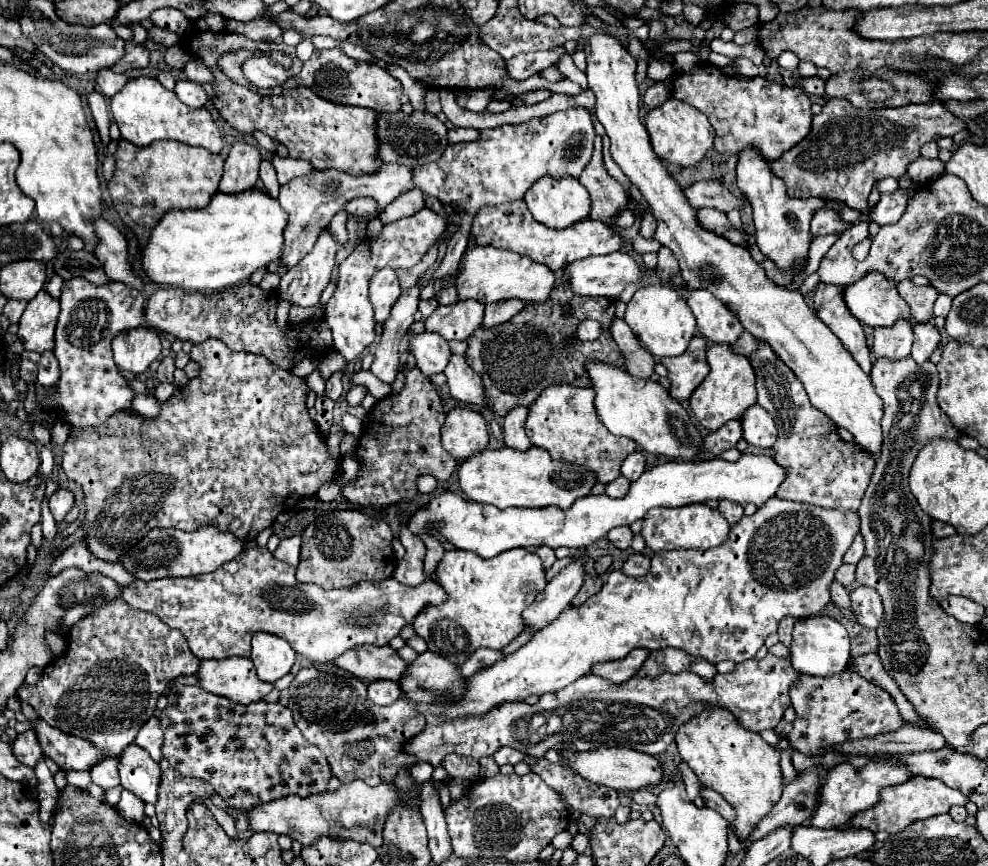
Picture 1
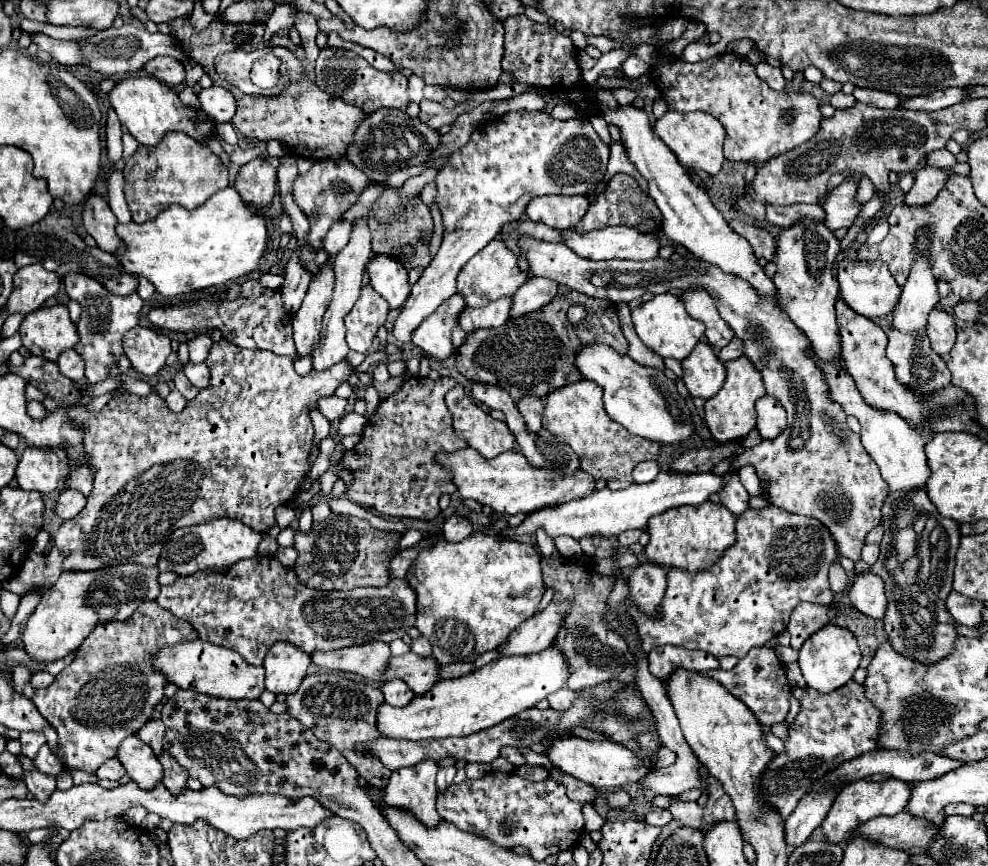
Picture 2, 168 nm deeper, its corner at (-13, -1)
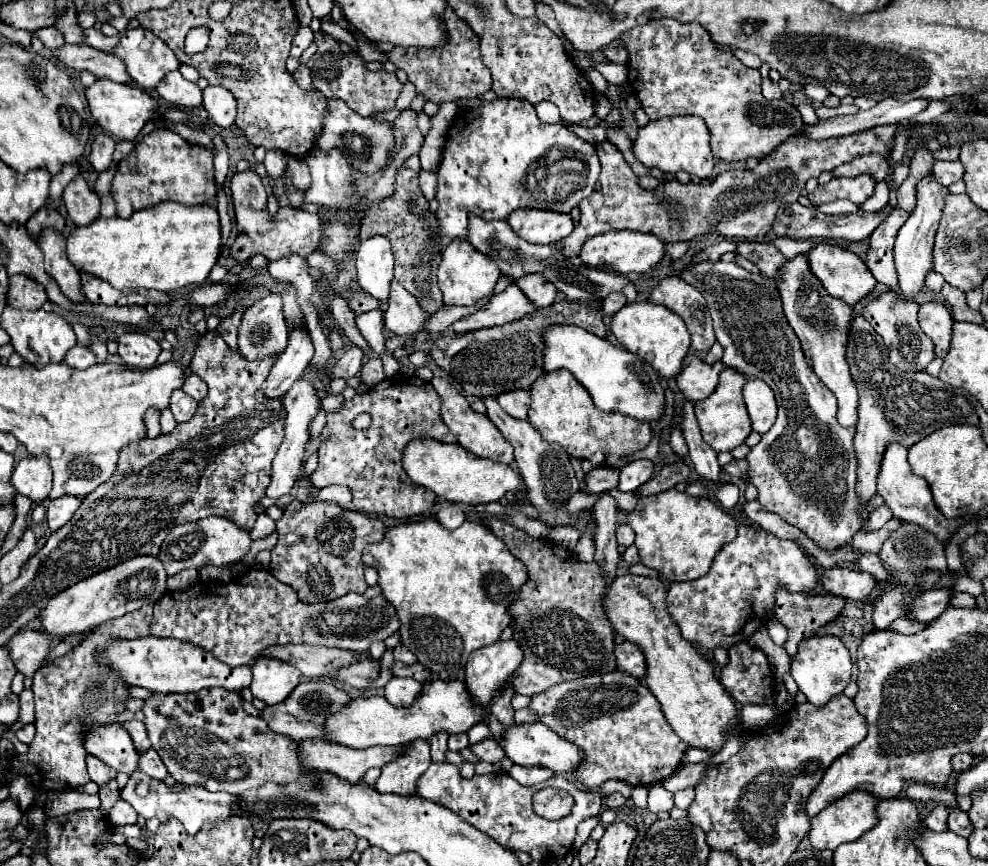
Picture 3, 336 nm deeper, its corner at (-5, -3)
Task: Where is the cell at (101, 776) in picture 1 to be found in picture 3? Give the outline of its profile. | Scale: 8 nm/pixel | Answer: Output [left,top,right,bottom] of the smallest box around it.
[87,755,117,785]

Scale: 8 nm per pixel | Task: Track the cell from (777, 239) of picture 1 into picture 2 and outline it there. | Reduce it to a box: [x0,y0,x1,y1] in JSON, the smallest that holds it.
[773,221,841,363]

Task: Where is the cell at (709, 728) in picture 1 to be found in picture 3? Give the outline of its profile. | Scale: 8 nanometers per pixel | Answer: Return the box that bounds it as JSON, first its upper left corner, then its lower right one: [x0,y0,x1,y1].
[603,573,739,755]

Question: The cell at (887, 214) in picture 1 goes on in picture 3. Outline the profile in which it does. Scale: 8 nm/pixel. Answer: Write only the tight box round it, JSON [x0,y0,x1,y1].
[931,161,963,187]

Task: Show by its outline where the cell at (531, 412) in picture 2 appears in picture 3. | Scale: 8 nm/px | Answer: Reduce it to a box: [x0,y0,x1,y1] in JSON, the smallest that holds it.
[497,391,531,419]

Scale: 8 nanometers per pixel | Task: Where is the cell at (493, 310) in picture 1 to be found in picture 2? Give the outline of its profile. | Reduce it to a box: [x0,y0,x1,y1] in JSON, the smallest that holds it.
[511,277,559,317]

